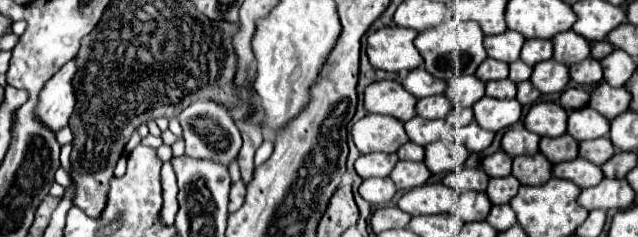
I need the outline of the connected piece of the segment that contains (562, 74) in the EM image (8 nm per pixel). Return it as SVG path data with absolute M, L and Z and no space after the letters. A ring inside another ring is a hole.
M553 59L541 61L533 67L531 83L541 91L541 93L557 93L563 91L569 83L569 69L561 63L555 63Z

